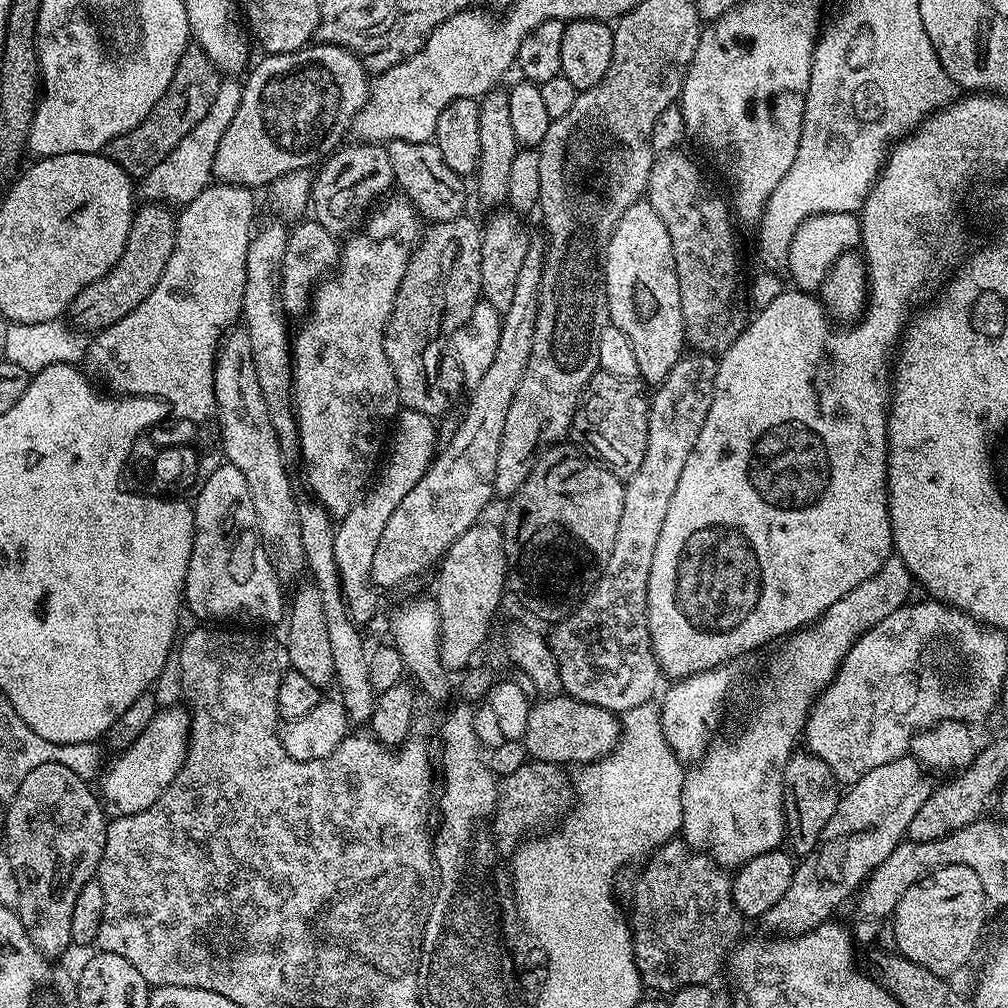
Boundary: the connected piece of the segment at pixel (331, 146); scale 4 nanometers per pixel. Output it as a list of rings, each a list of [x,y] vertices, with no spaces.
[[[313,43],[307,48],[299,48],[297,52],[287,52],[286,54],[264,54],[261,60],[251,65],[247,73],[248,81],[245,79],[242,84],[242,95],[238,111],[234,113],[234,118],[230,122],[226,134],[222,134],[222,142],[218,142],[218,154],[214,154],[214,166],[212,167],[213,177],[221,184],[241,184],[244,188],[259,190],[260,187],[270,186],[278,178],[282,178],[291,172],[302,172],[312,170],[317,167],[325,158],[332,155],[341,147],[343,138],[356,123],[356,116],[362,110],[362,106],[368,102],[370,91],[370,76],[366,71],[361,57],[349,50],[340,48],[336,44]]]

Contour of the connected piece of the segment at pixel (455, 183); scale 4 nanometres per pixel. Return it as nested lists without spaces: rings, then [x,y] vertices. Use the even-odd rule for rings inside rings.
[[[392,140],[385,148],[390,155],[391,172],[397,189],[416,208],[421,219],[428,222],[452,220],[465,211],[465,177],[459,176],[454,170],[450,170],[450,166],[446,166],[446,158],[442,158],[442,150],[438,150],[434,142],[412,143]]]

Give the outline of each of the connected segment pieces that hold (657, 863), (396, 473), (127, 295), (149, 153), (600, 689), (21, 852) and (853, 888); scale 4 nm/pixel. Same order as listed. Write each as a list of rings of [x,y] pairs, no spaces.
[[[673,838],[656,849],[639,868],[640,873],[628,896],[626,915],[632,929],[632,949],[641,985],[645,989],[653,988],[665,994],[695,984],[711,985],[720,967],[723,964],[725,967],[734,945],[741,939],[740,931],[746,924],[745,917],[741,916],[738,906],[734,906],[732,901],[732,876],[711,856],[689,848],[680,838]]]
[[[413,408],[401,409],[393,421],[388,447],[375,480],[357,500],[349,514],[342,516],[335,527],[334,562],[338,565],[348,612],[358,624],[370,621],[378,610],[379,593],[368,585],[367,573],[373,566],[374,553],[390,515],[394,514],[398,503],[421,481],[436,458],[436,428],[438,432],[438,424],[433,417]]]
[[[144,202],[135,209],[122,258],[108,269],[106,275],[82,289],[72,304],[71,323],[77,329],[95,334],[101,328],[109,328],[114,322],[126,318],[126,314],[130,314],[130,310],[134,310],[134,306],[138,306],[138,302],[158,286],[176,241],[176,216],[168,208],[171,207],[160,202]]]
[[[189,46],[178,62],[178,70],[174,70],[170,86],[166,86],[166,94],[158,98],[152,113],[138,126],[134,126],[134,130],[114,138],[106,149],[106,155],[114,162],[118,162],[118,166],[122,166],[122,170],[126,170],[133,178],[150,174],[150,170],[154,170],[154,166],[158,166],[158,162],[162,162],[162,158],[166,158],[166,154],[170,154],[170,150],[174,150],[174,146],[178,146],[178,142],[182,142],[182,138],[186,138],[186,134],[190,134],[190,130],[194,130],[194,126],[198,126],[198,122],[206,118],[210,106],[214,103],[214,94],[218,94],[220,89],[221,79],[222,73],[214,67],[202,49]]]
[[[695,350],[689,351],[687,354],[680,357],[678,362],[674,362],[674,370],[670,370],[670,374],[666,374],[666,378],[662,381],[661,384],[655,389],[656,393],[651,393],[650,399],[648,401],[648,437],[646,438],[646,458],[642,458],[642,466],[638,466],[638,470],[633,476],[627,477],[625,486],[624,486],[624,501],[622,502],[622,518],[618,521],[618,538],[614,538],[614,550],[610,550],[610,558],[606,562],[606,566],[601,570],[600,576],[596,580],[596,585],[588,591],[587,596],[572,609],[572,612],[566,619],[553,623],[551,625],[552,633],[547,633],[546,639],[550,650],[554,654],[554,662],[558,662],[558,674],[562,674],[562,686],[564,687],[564,692],[567,695],[574,697],[576,700],[581,700],[582,702],[590,702],[594,706],[602,706],[603,708],[609,708],[611,712],[617,714],[622,714],[626,710],[630,710],[634,706],[642,706],[643,704],[649,703],[653,699],[652,696],[658,689],[661,687],[660,680],[662,681],[662,673],[660,670],[660,663],[656,661],[656,655],[652,649],[652,643],[650,642],[650,630],[648,629],[648,615],[646,614],[646,586],[650,582],[650,562],[654,562],[654,546],[658,546],[658,534],[662,534],[662,522],[666,522],[666,509],[670,506],[670,498],[674,498],[674,489],[678,487],[678,478],[682,475],[682,466],[686,466],[686,458],[690,458],[690,450],[694,450],[694,442],[698,442],[698,434],[702,434],[702,426],[706,422],[706,414],[710,410],[710,402],[714,398],[714,378],[716,377],[716,366],[718,360],[715,355],[709,354],[707,352],[697,352]]]
[[[49,762],[35,767],[26,775],[17,793],[7,801],[6,808],[8,813],[4,816],[2,852],[10,858],[10,866],[14,866],[14,874],[18,878],[15,910],[20,915],[22,926],[26,926],[30,942],[38,946],[41,954],[49,958],[60,958],[56,956],[62,955],[72,944],[70,921],[74,915],[78,890],[82,890],[82,886],[86,886],[86,882],[97,875],[100,859],[106,850],[109,821],[106,819],[104,805],[89,781],[74,774],[67,766]]]
[[[909,754],[894,758],[894,762],[885,762],[883,766],[874,766],[874,770],[855,780],[847,789],[848,793],[845,791],[841,795],[833,817],[822,830],[820,842],[811,857],[812,864],[802,864],[802,862],[796,864],[790,890],[786,890],[786,894],[778,898],[776,905],[762,917],[762,924],[765,924],[772,934],[789,937],[800,936],[803,932],[814,930],[819,924],[831,921],[835,917],[832,915],[851,896],[853,899],[869,874],[878,866],[882,866],[882,862],[886,862],[886,858],[890,858],[890,854],[894,854],[897,846],[907,837],[910,818],[914,818],[918,810],[922,810],[922,802],[926,795],[923,774],[925,775],[920,761]]]

